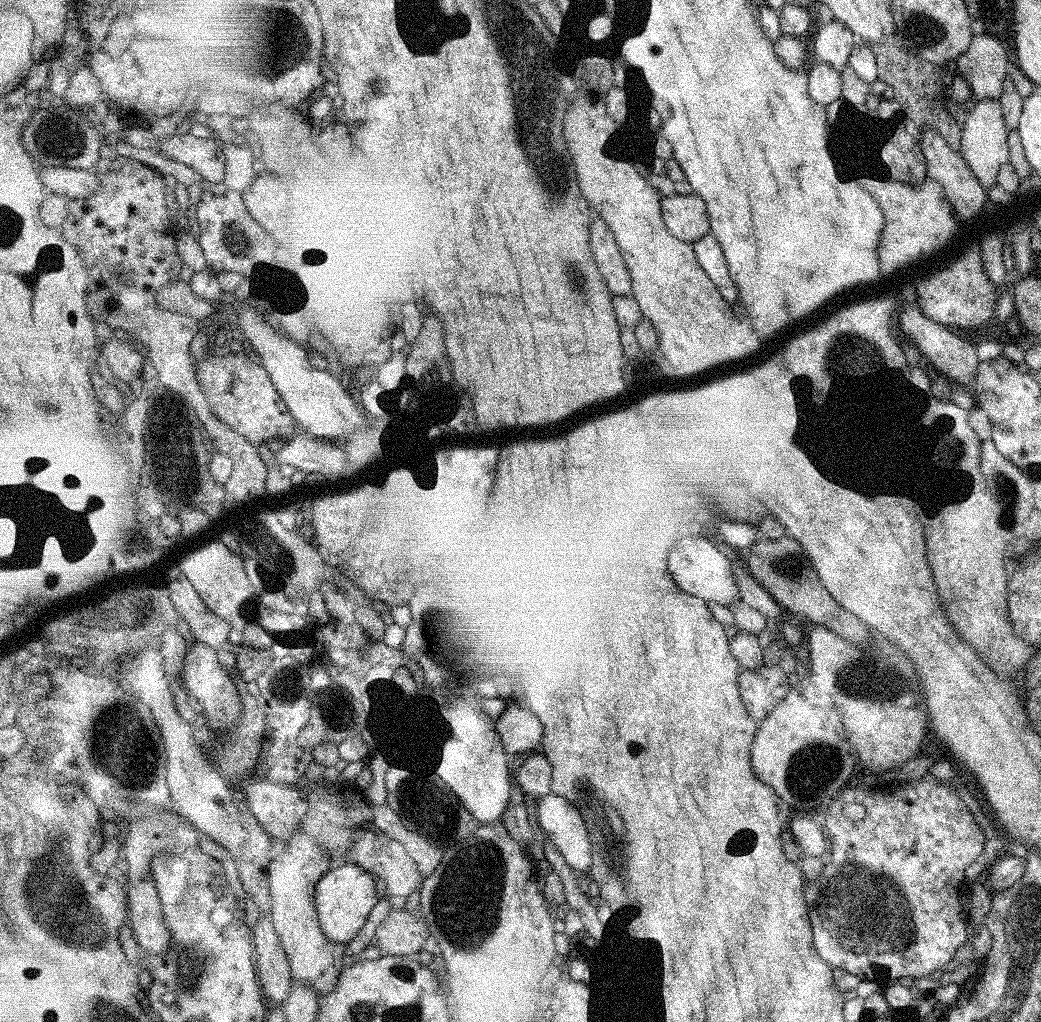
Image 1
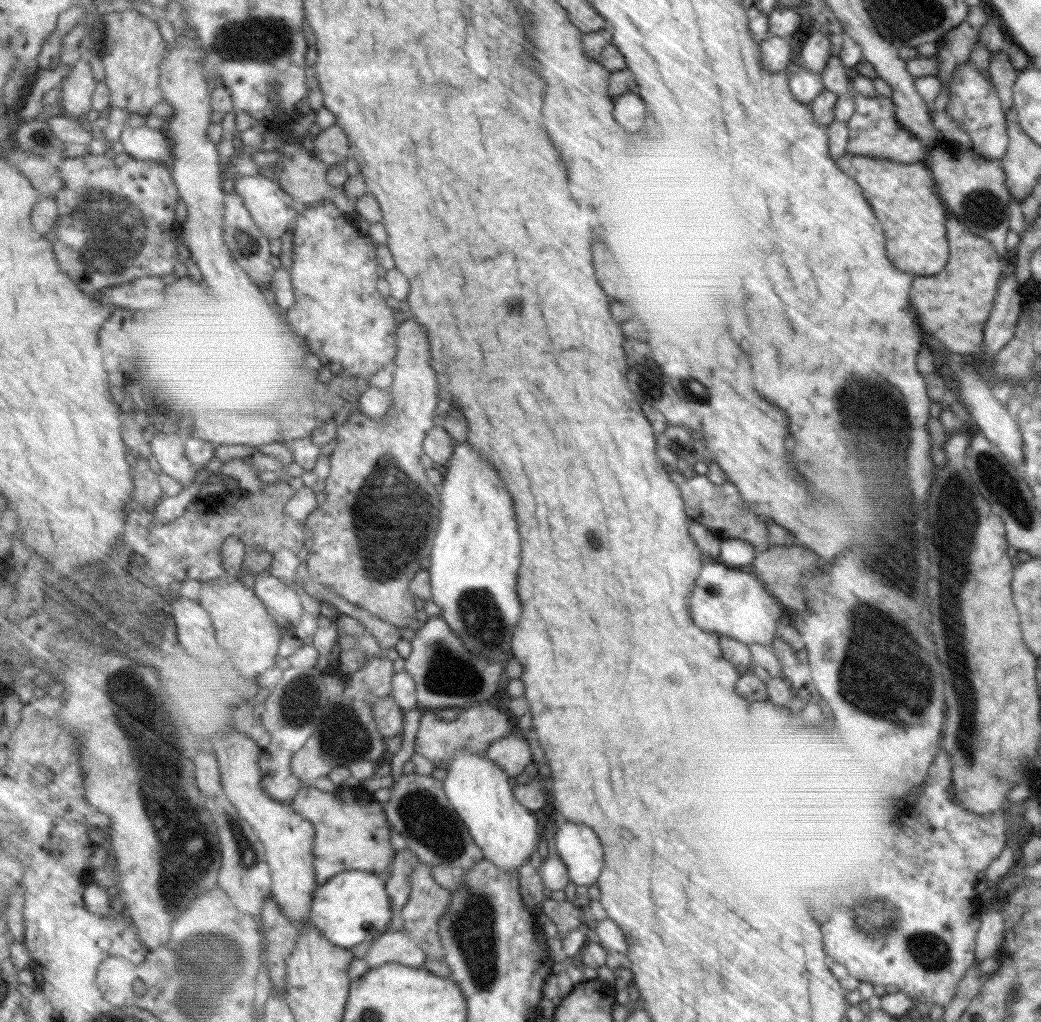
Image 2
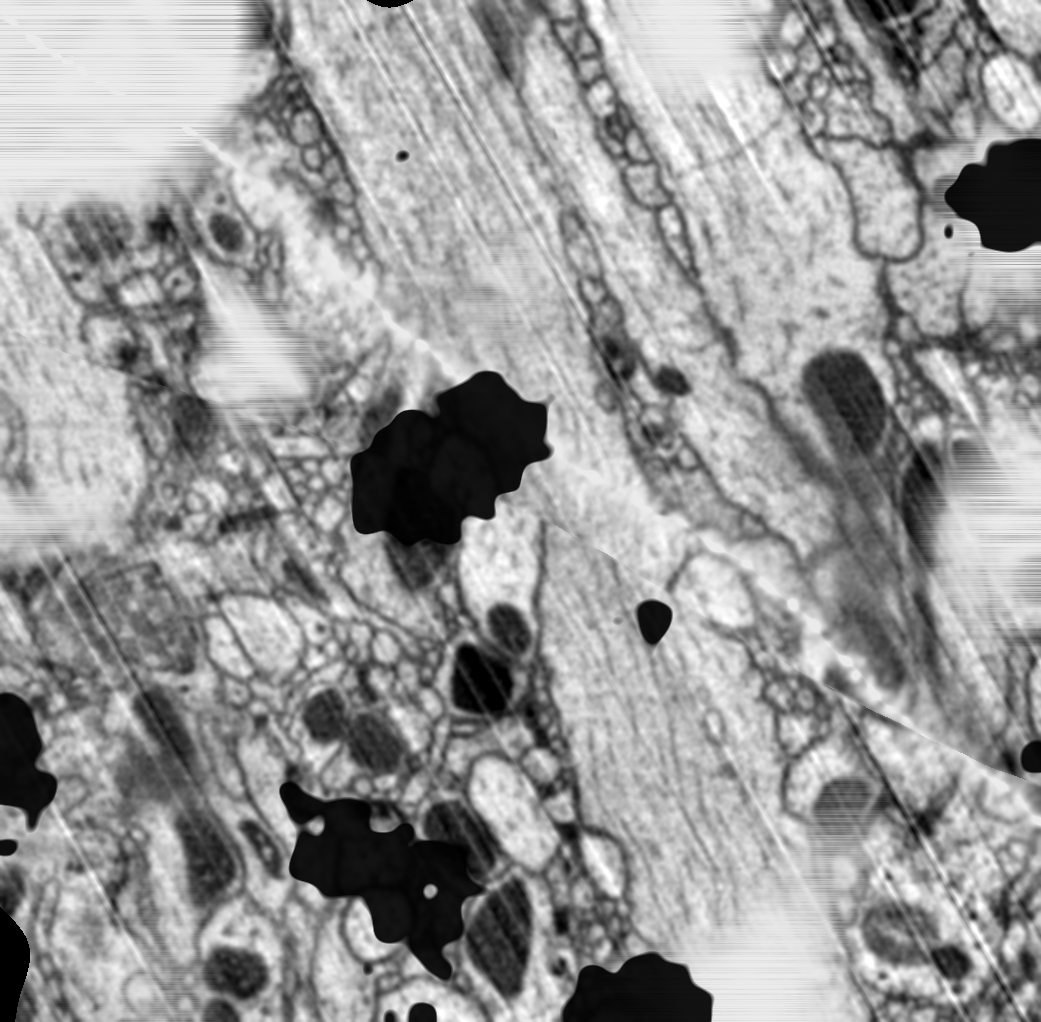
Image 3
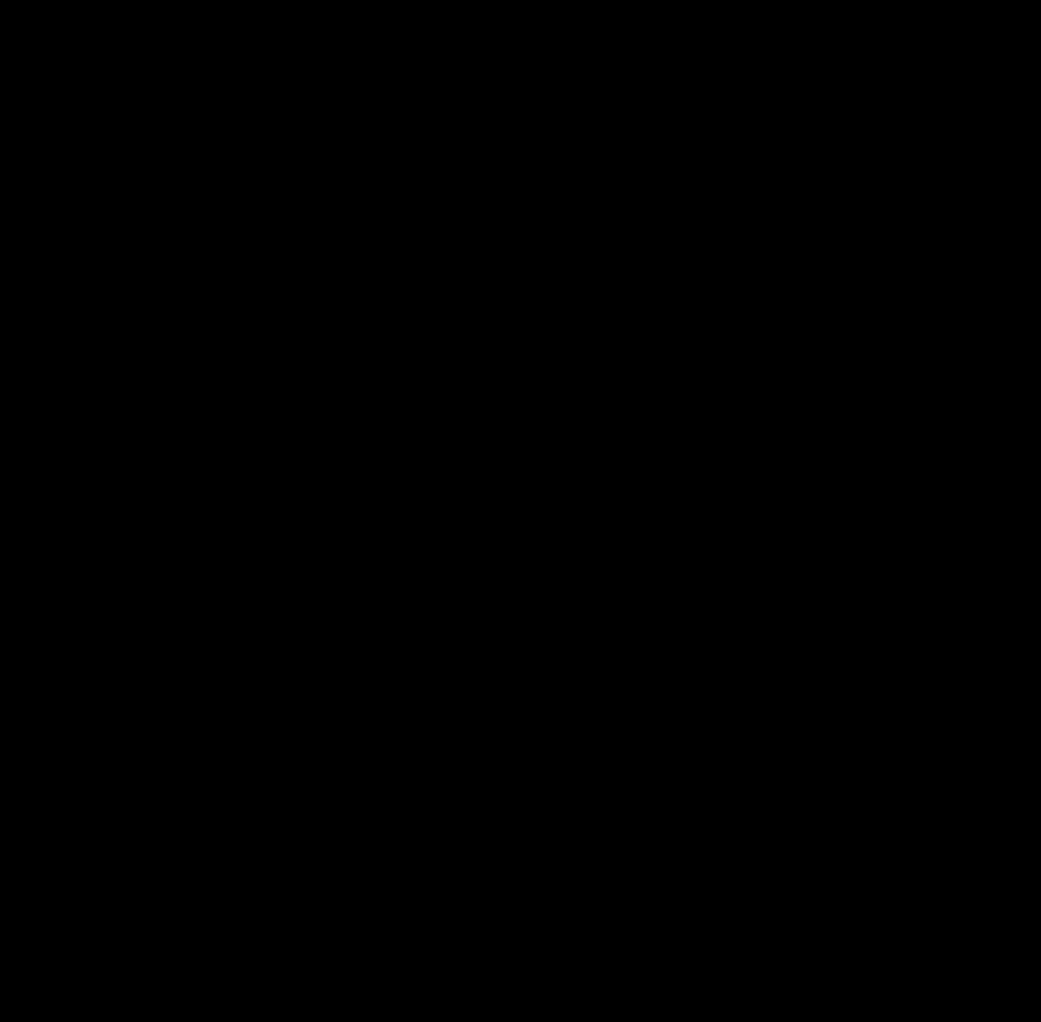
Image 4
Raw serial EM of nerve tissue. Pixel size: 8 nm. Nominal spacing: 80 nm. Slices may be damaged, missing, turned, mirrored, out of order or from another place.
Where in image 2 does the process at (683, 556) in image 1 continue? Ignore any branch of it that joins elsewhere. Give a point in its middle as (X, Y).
(734, 603)

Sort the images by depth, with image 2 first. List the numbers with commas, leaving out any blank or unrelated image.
2, 3, 1

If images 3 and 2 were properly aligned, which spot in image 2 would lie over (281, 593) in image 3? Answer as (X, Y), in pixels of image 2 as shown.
(253, 578)

